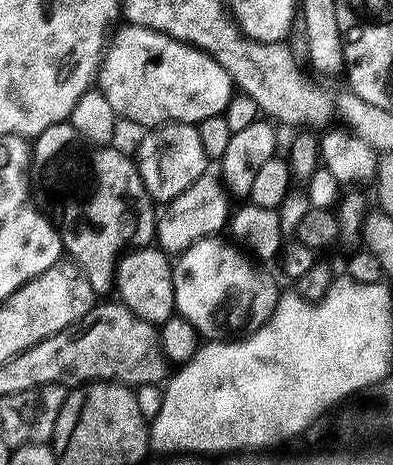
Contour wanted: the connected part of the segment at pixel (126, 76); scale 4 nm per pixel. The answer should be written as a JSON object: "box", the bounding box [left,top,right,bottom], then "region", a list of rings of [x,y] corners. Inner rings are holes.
{"box":[96,24,236,128],"region":[[[122,24],[122,27],[116,30],[113,31],[102,55],[96,86],[102,91],[108,104],[112,104],[119,119],[127,118],[128,121],[142,126],[141,128],[153,128],[164,126],[168,122],[197,124],[206,117],[227,113],[226,105],[229,104],[230,97],[236,94],[234,81],[230,79],[226,69],[206,51],[198,49],[197,46],[183,44],[178,39],[170,38],[164,32],[152,28]]]}

